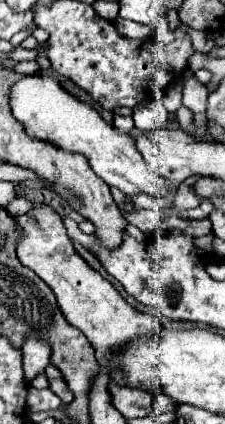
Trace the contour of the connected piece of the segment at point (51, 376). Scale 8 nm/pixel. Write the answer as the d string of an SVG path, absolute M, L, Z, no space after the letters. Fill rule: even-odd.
M50 364L50 366L46 368L46 376L48 376L48 380L50 380L50 390L52 390L54 394L58 394L64 404L68 404L70 400L74 400L70 388L68 388L64 376L62 376L62 372L60 372L54 364Z

